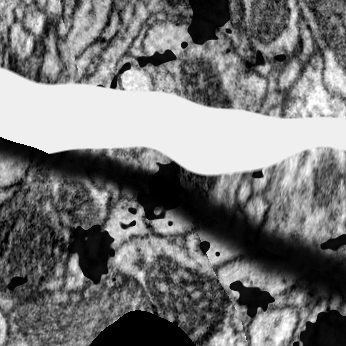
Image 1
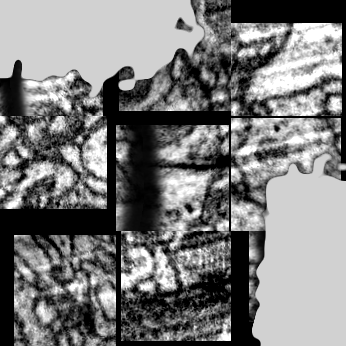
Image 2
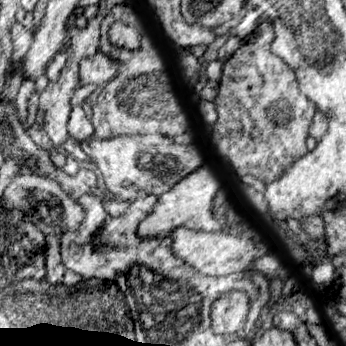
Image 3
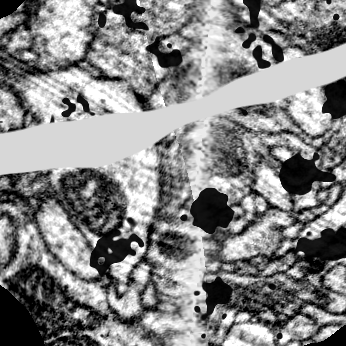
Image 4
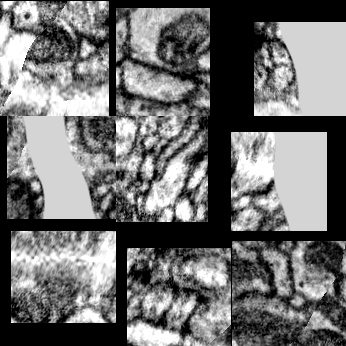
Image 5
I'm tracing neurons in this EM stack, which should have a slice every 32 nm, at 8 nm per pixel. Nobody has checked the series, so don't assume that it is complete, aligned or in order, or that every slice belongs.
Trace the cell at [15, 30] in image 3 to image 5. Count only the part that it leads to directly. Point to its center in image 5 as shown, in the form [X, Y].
[147, 173]

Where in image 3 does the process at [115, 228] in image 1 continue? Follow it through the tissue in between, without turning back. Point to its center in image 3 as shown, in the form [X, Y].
[120, 231]

